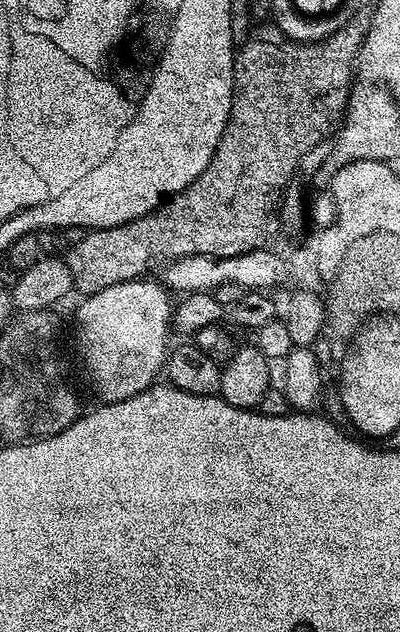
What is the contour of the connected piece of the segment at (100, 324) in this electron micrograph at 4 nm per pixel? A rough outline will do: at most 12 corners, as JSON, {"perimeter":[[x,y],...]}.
{"perimeter":[[150,279],[109,285],[76,309],[103,396],[159,380],[174,305]]}

